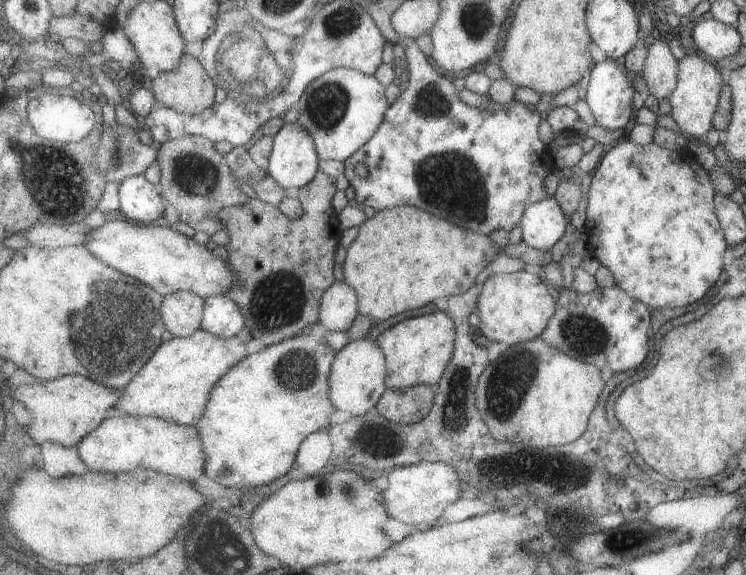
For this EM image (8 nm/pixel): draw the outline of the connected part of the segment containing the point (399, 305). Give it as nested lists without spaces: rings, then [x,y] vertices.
[[[403,205],[392,209],[383,209],[382,211],[378,211],[370,219],[367,219],[365,224],[362,224],[359,227],[357,238],[347,249],[347,257],[343,262],[343,280],[347,281],[358,292],[358,297],[360,298],[360,314],[369,316],[377,322],[381,322],[382,320],[391,318],[391,316],[395,316],[395,314],[401,314],[401,312],[407,312],[407,310],[417,310],[417,308],[423,308],[425,304],[431,304],[431,302],[433,302],[433,300],[437,300],[437,298],[450,298],[453,295],[467,292],[473,285],[475,285],[477,276],[479,276],[481,272],[484,272],[485,268],[493,262],[493,258],[499,256],[499,254],[505,254],[511,258],[519,258],[519,260],[523,260],[526,264],[537,264],[539,266],[544,266],[552,260],[548,251],[538,251],[537,249],[529,248],[521,240],[518,243],[507,242],[504,248],[498,248],[493,243],[493,240],[489,238],[489,235],[474,233],[473,231],[467,230],[462,226],[457,226],[452,222],[447,222],[444,218],[439,218],[434,214],[429,214],[429,212],[423,212],[423,210],[417,208],[416,206]]]

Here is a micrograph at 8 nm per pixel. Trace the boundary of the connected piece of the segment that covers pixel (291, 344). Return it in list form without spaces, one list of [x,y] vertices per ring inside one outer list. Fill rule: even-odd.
[[[323,329],[323,334],[317,336],[317,334],[297,335],[296,337],[284,340],[276,345],[265,346],[260,351],[253,354],[248,354],[239,364],[236,364],[224,378],[221,379],[217,386],[211,393],[211,400],[209,400],[205,414],[203,418],[198,422],[197,428],[201,433],[203,446],[206,452],[206,474],[209,478],[220,482],[222,485],[237,488],[237,487],[256,487],[265,486],[277,478],[281,478],[284,474],[287,474],[293,464],[295,464],[297,455],[300,452],[300,446],[304,444],[304,440],[317,431],[328,429],[334,423],[337,424],[337,420],[340,418],[340,412],[338,408],[333,404],[330,397],[330,376],[332,375],[333,365],[337,356],[336,348],[331,348],[327,344],[327,340],[323,335],[327,332]]]

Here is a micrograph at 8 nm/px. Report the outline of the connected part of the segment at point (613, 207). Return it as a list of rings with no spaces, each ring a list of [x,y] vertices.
[[[624,137],[616,145],[603,150],[601,161],[590,174],[590,187],[585,194],[587,205],[586,221],[583,227],[588,256],[597,258],[600,265],[605,266],[611,272],[615,284],[621,290],[624,290],[631,298],[647,305],[650,310],[663,308],[663,306],[669,306],[669,308],[687,306],[687,304],[699,300],[709,290],[709,287],[713,286],[713,283],[721,274],[723,267],[721,265],[721,258],[723,258],[723,252],[729,247],[724,239],[724,234],[715,212],[713,184],[709,180],[708,171],[695,160],[691,152],[672,151],[655,143],[649,143],[645,146],[636,145]]]

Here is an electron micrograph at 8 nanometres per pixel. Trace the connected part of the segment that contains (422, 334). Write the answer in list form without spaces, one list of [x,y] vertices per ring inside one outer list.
[[[441,310],[406,318],[382,332],[377,336],[377,342],[386,356],[388,388],[407,389],[424,384],[437,387],[452,361],[457,335],[454,318]]]

